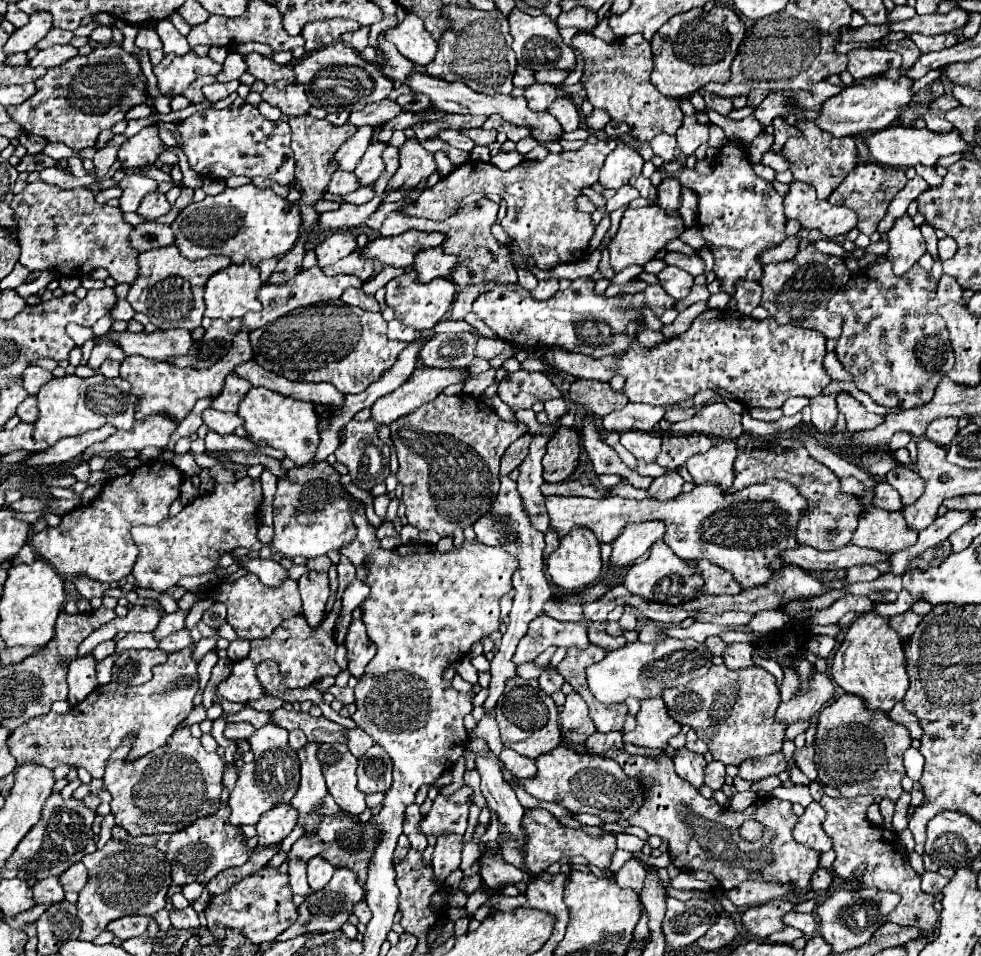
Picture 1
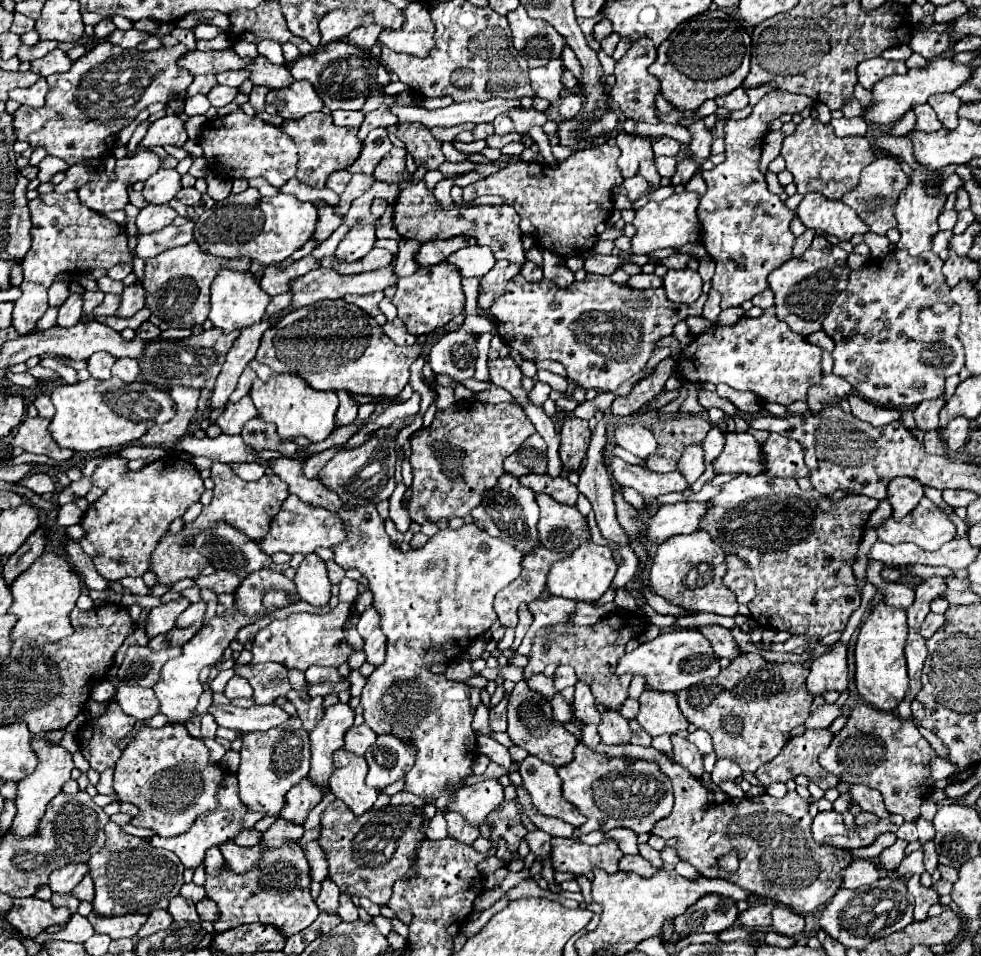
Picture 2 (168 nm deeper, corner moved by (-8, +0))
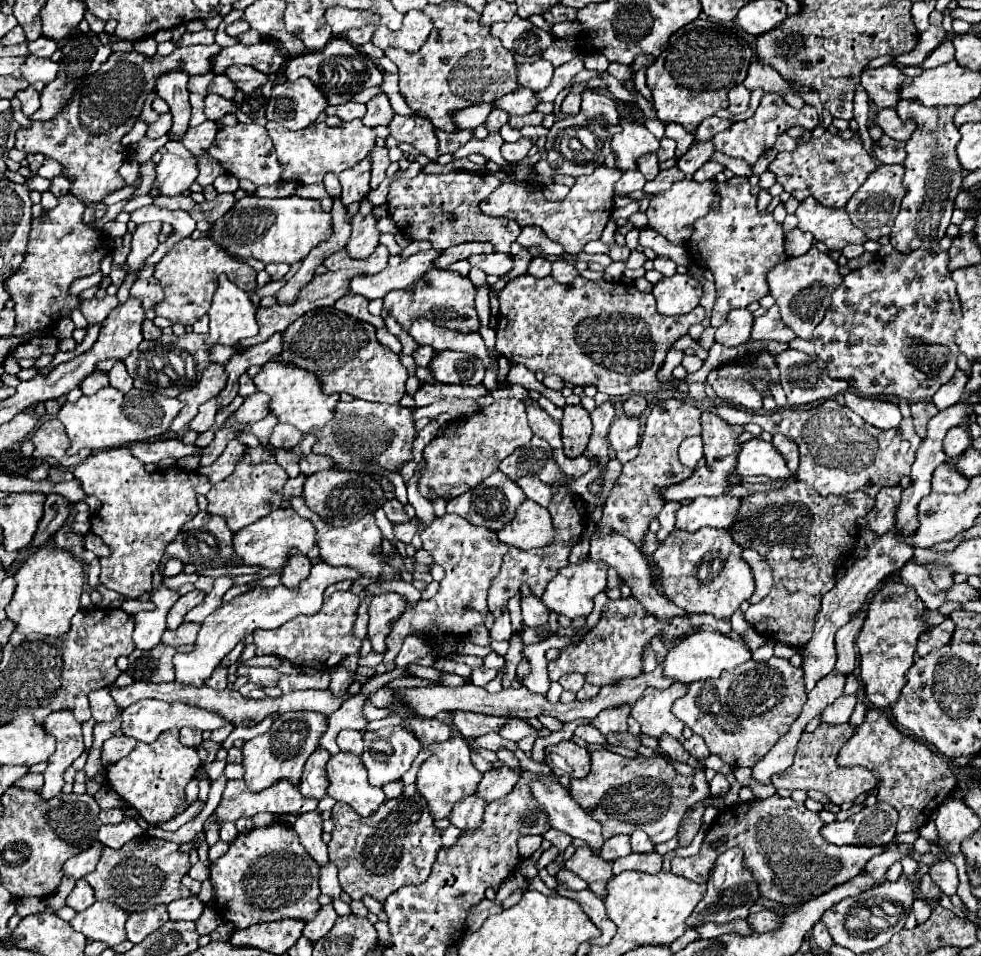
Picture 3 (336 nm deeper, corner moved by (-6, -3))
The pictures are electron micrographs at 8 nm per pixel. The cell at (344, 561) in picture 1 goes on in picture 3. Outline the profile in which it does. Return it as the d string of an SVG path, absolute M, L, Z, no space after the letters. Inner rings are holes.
M335 591L329 599L329 609L323 609L315 615L299 615L277 629L257 629L255 637L255 655L277 655L281 659L291 661L297 667L315 667L319 671L327 671L337 667L347 655L359 653L361 641L353 637L353 621L359 607L359 597L351 591Z

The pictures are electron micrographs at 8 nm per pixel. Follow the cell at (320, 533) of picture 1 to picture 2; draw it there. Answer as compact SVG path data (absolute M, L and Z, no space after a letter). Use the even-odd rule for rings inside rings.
M291 494L283 502L279 514L271 520L267 536L263 536L263 540L259 540L257 544L269 556L273 556L275 552L309 554L309 552L313 552L319 546L331 548L331 546L339 544L343 538L345 538L345 526L341 524L341 520L333 512L329 512L325 508L315 508L311 504L305 504L297 496Z

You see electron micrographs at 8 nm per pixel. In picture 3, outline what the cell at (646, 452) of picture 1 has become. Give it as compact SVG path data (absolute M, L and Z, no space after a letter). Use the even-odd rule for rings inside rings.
M619 417L611 423L609 441L613 451L633 449L639 445L639 421L635 417Z

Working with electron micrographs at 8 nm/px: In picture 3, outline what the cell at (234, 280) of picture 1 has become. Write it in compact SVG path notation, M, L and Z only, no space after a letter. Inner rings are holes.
M219 277L219 287L213 295L209 309L209 345L239 345L239 339L255 337L259 327L255 321L257 305L249 299L249 293L239 289L227 279Z

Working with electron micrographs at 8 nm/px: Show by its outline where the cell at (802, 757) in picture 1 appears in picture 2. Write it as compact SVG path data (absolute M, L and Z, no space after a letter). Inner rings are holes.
M805 730L805 734L791 738L791 740L785 744L785 748L777 754L777 758L773 758L769 764L763 764L763 766L757 770L759 782L767 788L767 786L773 784L773 782L787 782L787 780L793 780L793 778L799 776L799 774L805 774L805 776L807 776L811 782L815 782L821 790L837 788L837 784L841 782L841 778L839 778L839 776L833 776L833 774L829 774L829 772L825 772L825 770L819 766L819 762L817 762L817 756L831 744L833 736L835 736L835 734L829 732L829 730Z

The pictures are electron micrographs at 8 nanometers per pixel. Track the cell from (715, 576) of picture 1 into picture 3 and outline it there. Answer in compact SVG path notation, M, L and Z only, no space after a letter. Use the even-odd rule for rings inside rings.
M745 549L742 557L752 569L755 580L755 592L750 598L750 602L759 602L768 595L771 589L771 583L773 584L771 569L767 565L765 557L759 555L753 549Z

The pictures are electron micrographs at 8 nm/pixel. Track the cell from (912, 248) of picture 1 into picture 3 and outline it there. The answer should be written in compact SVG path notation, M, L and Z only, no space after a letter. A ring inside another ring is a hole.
M899 101L895 105L895 111L903 119L911 117L917 121L917 129L905 147L907 161L903 187L907 189L907 193L901 201L901 211L891 227L891 245L901 253L909 253L913 249L935 247L945 237L945 229L951 223L953 201L955 195L959 193L959 185L963 179L959 161L955 159L959 131L953 125L953 115L957 107L923 107L919 103Z

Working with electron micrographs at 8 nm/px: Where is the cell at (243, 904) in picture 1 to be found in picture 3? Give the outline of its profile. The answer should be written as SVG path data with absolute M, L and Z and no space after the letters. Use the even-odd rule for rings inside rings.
M283 823L239 835L229 851L209 865L209 881L215 889L213 907L235 929L279 919L311 921L319 911L319 865L303 851L295 831Z

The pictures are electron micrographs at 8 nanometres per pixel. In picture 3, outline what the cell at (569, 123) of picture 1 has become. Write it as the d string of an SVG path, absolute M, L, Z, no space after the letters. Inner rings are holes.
M569 93L561 103L561 111L565 115L577 115L579 107L581 107L581 95L575 95L575 93Z

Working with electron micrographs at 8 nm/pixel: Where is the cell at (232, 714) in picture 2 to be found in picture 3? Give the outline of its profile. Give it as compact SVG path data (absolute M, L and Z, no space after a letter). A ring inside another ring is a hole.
M141 699L133 705L129 705L127 709L121 711L121 729L127 737L135 737L137 741L143 741L143 743L151 743L157 739L159 733L167 731L167 729L181 729L181 727L197 727L201 731L209 729L219 729L223 725L235 725L233 721L225 719L223 715L215 713L215 711L207 711L203 707L191 707L191 705L185 705L185 703L163 703L163 701L155 701L155 699Z

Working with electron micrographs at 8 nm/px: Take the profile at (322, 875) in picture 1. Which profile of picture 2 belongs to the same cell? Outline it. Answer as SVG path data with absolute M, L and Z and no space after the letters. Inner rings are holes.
M329 878L325 882L321 882L321 884L323 884L323 888L321 888L321 894L319 894L319 898L315 902L317 902L321 912L335 914L337 908L339 908L339 888Z

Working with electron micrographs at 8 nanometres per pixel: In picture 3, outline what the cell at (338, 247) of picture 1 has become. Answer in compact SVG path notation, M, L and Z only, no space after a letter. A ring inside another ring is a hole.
M355 215L351 225L351 237L345 245L345 251L353 257L353 259L365 259L367 255L371 255L379 243L379 231L375 227L377 219L373 215Z

